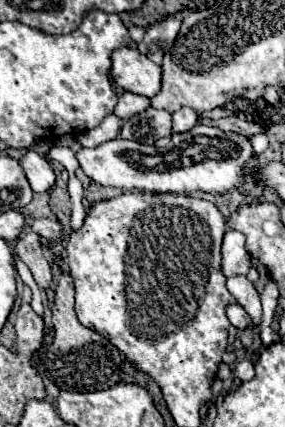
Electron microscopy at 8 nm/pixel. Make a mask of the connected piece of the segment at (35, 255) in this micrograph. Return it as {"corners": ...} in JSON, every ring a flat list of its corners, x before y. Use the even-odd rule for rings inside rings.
{"corners":[[36,233,22,235,18,239,16,253,28,265,28,269,32,271,38,287,46,289,50,285,50,281,52,281,52,275,50,275,50,265,46,263,46,259,42,255,40,236]]}

